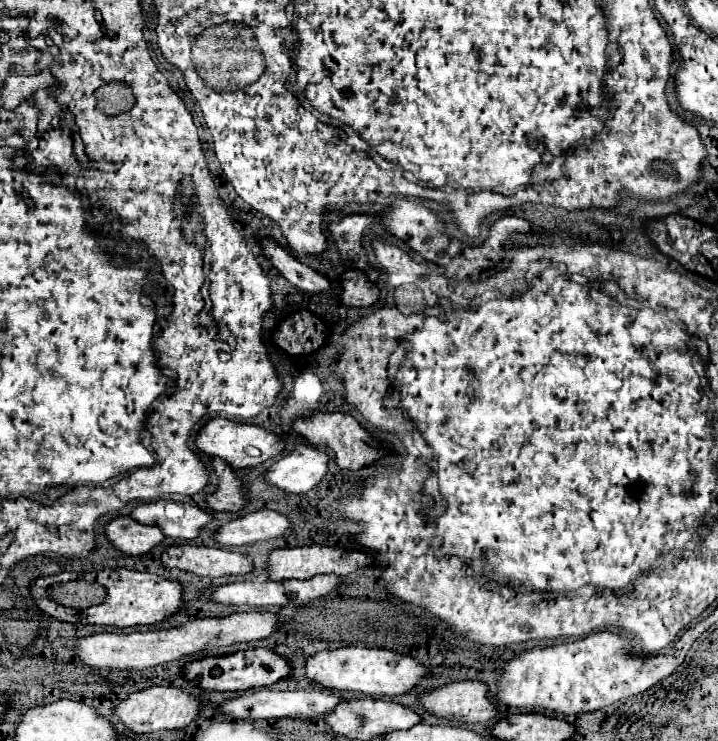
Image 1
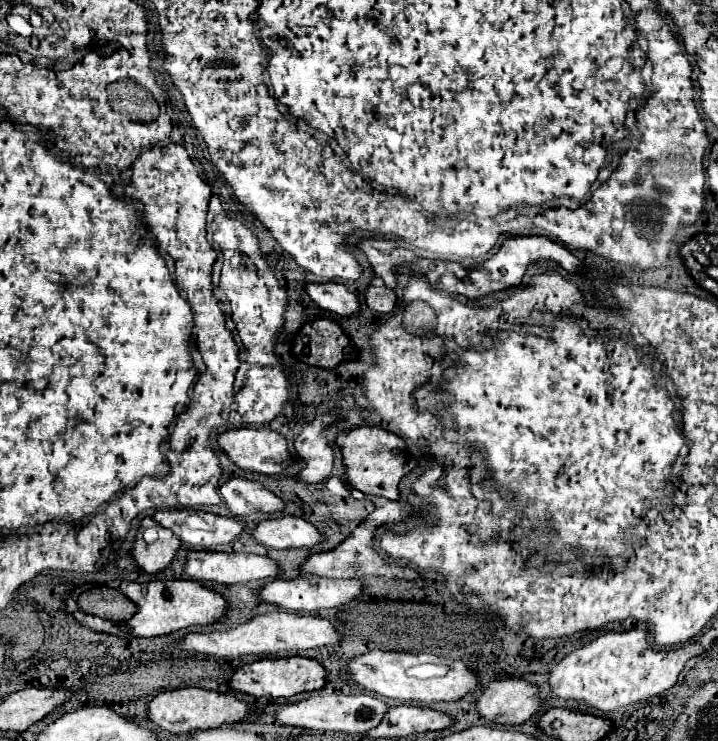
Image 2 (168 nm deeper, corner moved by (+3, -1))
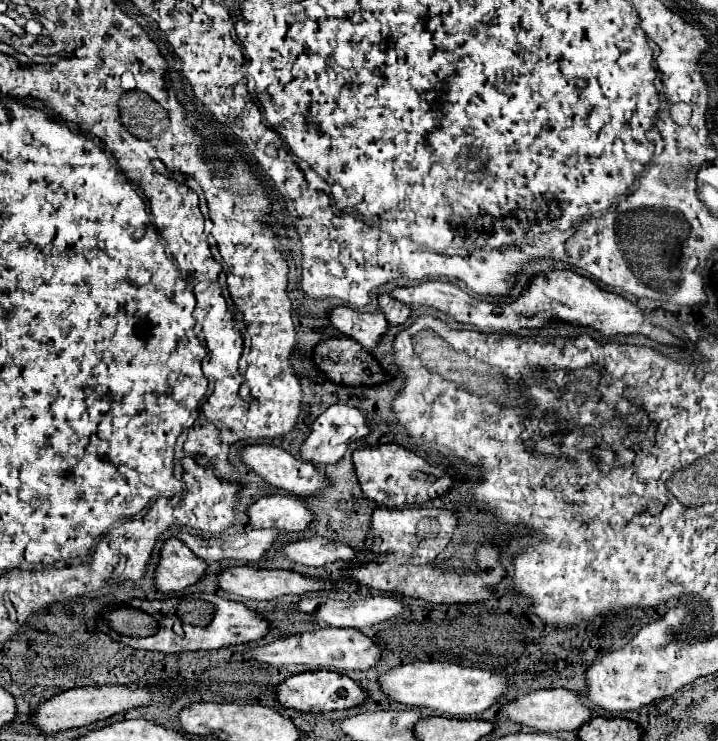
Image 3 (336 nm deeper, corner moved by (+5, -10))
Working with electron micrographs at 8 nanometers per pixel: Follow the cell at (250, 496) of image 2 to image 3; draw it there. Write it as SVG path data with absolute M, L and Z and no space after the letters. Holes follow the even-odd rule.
M267 495L249 507L249 519L255 529L275 527L279 531L305 531L311 527L313 513L307 503L295 495Z

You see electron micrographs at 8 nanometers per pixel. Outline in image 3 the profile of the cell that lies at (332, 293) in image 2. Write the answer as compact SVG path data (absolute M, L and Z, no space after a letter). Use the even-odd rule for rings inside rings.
M349 307L333 309L329 319L343 335L353 337L365 349L373 349L389 327L383 313L359 313Z

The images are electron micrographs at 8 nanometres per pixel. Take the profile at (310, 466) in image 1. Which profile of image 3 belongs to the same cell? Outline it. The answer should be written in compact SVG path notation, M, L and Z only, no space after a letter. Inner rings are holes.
M345 403L331 405L323 415L317 417L311 435L305 439L305 443L301 447L301 459L315 463L315 465L333 465L345 455L349 443L365 439L369 433L371 433L371 429L359 409L345 405Z

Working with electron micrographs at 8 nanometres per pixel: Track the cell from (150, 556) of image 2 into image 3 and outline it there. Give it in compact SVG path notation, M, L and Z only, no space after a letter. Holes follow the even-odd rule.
M167 539L161 551L159 567L155 571L155 583L163 593L181 591L205 577L207 563L179 539Z

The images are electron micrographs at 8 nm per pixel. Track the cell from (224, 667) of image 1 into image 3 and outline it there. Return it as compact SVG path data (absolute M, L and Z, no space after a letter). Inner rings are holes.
M313 671L313 673L299 673L289 677L277 687L277 699L283 707L293 707L297 711L309 711L309 713L319 713L319 711L343 711L343 709L353 709L367 699L367 691L363 691L353 679L347 675L339 675L333 671Z

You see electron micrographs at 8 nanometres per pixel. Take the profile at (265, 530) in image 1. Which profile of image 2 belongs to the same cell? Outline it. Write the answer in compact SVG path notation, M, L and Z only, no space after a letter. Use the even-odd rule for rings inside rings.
M297 516L261 520L251 536L257 544L263 544L267 548L313 548L321 542L319 530Z

